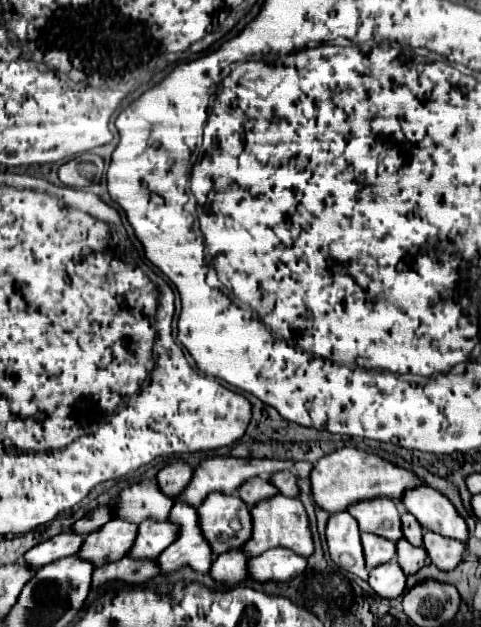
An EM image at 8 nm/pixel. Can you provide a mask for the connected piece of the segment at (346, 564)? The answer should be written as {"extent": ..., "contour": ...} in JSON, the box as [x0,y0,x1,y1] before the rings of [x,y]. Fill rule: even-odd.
{"extent":[326,512,368,580],"contour":[[[336,512],[330,516],[326,526],[326,540],[334,564],[338,564],[342,570],[356,574],[362,580],[368,580],[360,530],[356,526],[356,520],[348,512]]]}

